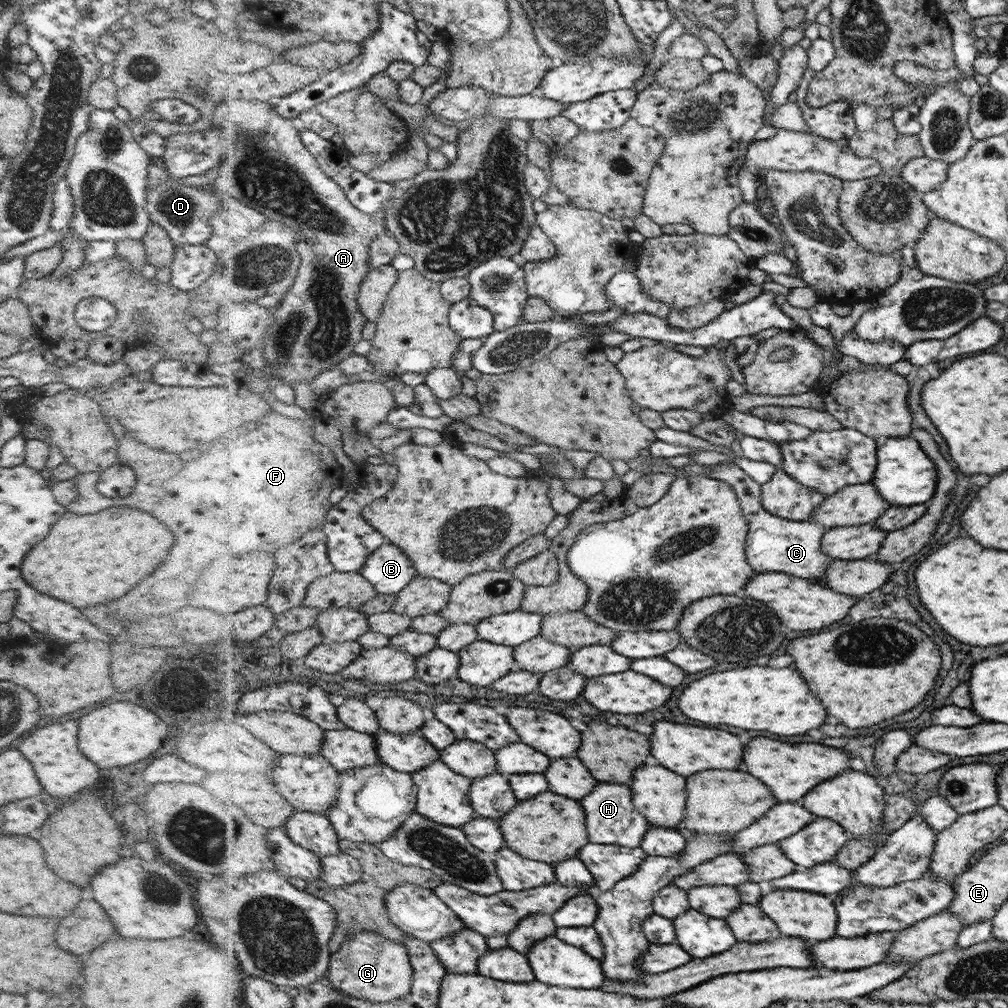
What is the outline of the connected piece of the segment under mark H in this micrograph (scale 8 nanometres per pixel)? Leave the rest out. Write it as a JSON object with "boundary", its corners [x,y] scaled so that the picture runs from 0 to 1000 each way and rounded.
{"boundary":[[[593,776],[589,784],[574,794],[582,807],[582,825],[587,837],[615,837],[623,841],[636,841],[645,818],[630,802],[626,781],[613,776]]]}

